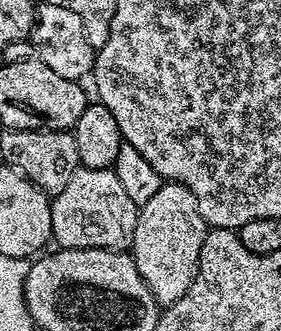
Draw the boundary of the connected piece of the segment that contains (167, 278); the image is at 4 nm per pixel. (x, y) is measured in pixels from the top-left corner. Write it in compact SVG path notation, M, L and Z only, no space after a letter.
M161 182L158 193L139 208L130 254L157 303L167 305L178 301L178 297L190 289L198 273L205 230L202 213L198 213L198 201L182 183Z

